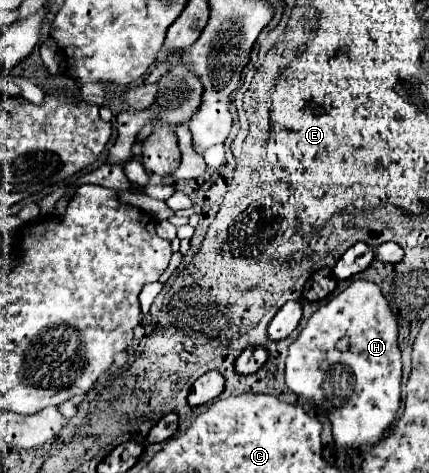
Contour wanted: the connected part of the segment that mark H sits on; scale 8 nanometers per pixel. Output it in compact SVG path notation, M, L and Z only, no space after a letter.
M355 280L347 290L321 306L309 318L299 338L289 346L285 382L291 392L305 396L317 408L327 410L337 448L357 448L361 444L381 440L385 424L395 420L395 412L401 402L401 350L397 346L397 316L375 282Z

